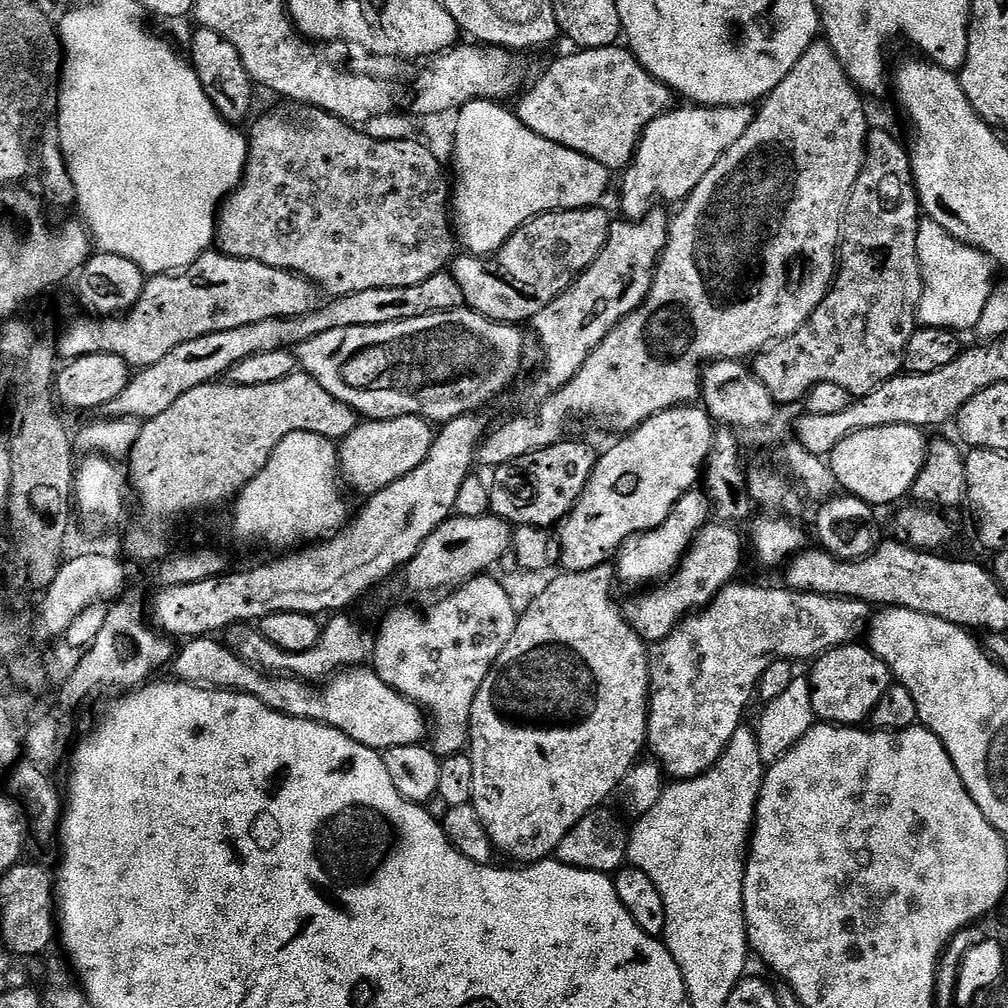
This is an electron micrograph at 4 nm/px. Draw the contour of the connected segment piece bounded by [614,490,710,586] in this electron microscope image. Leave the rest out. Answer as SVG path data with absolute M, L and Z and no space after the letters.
M700 490L684 493L683 498L674 506L670 518L666 518L662 526L650 532L644 532L641 536L634 536L620 547L614 560L615 575L619 579L621 576L628 584L644 584L640 586L652 586L663 581L680 567L684 553L691 548L692 541L702 531L705 524L709 523L709 520L710 505L707 495Z

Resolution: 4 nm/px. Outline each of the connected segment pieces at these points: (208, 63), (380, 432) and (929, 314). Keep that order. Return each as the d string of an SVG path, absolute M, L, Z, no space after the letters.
M197 27L196 33L192 36L192 56L190 63L202 90L206 90L208 97L212 99L212 104L216 108L216 113L233 126L244 126L249 123L248 115L252 112L252 91L254 85L238 50L230 46L222 34L218 34L209 28Z
M403 416L402 418L390 418L389 420L369 420L357 423L356 429L352 431L345 440L339 441L338 459L340 461L340 475L343 483L348 484L356 492L361 492L361 497L373 496L386 486L398 482L398 478L406 478L410 470L422 466L426 454L430 454L430 446L434 439L434 428L421 416Z
M921 219L918 226L918 262L924 289L920 298L918 320L925 328L975 329L987 299L994 291L993 261L984 253L963 244L942 230L938 222Z

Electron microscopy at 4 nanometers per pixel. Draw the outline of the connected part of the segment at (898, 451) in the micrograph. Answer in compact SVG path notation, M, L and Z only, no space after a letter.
M887 424L870 430L858 430L846 438L842 438L842 442L838 442L838 446L833 450L830 457L832 473L837 485L847 495L857 496L859 500L865 500L866 503L873 506L892 504L895 500L902 499L903 496L907 497L912 491L914 482L922 470L924 459L928 453L930 440L929 437L924 436L927 435L914 426Z

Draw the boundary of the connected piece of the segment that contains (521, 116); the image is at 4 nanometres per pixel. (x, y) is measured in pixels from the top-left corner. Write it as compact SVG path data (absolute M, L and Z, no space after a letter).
M627 47L585 48L573 53L573 56L554 61L533 84L531 81L527 85L526 91L519 97L520 105L514 108L515 116L542 138L592 158L609 170L623 170L632 163L646 126L673 107L674 93L649 75Z

